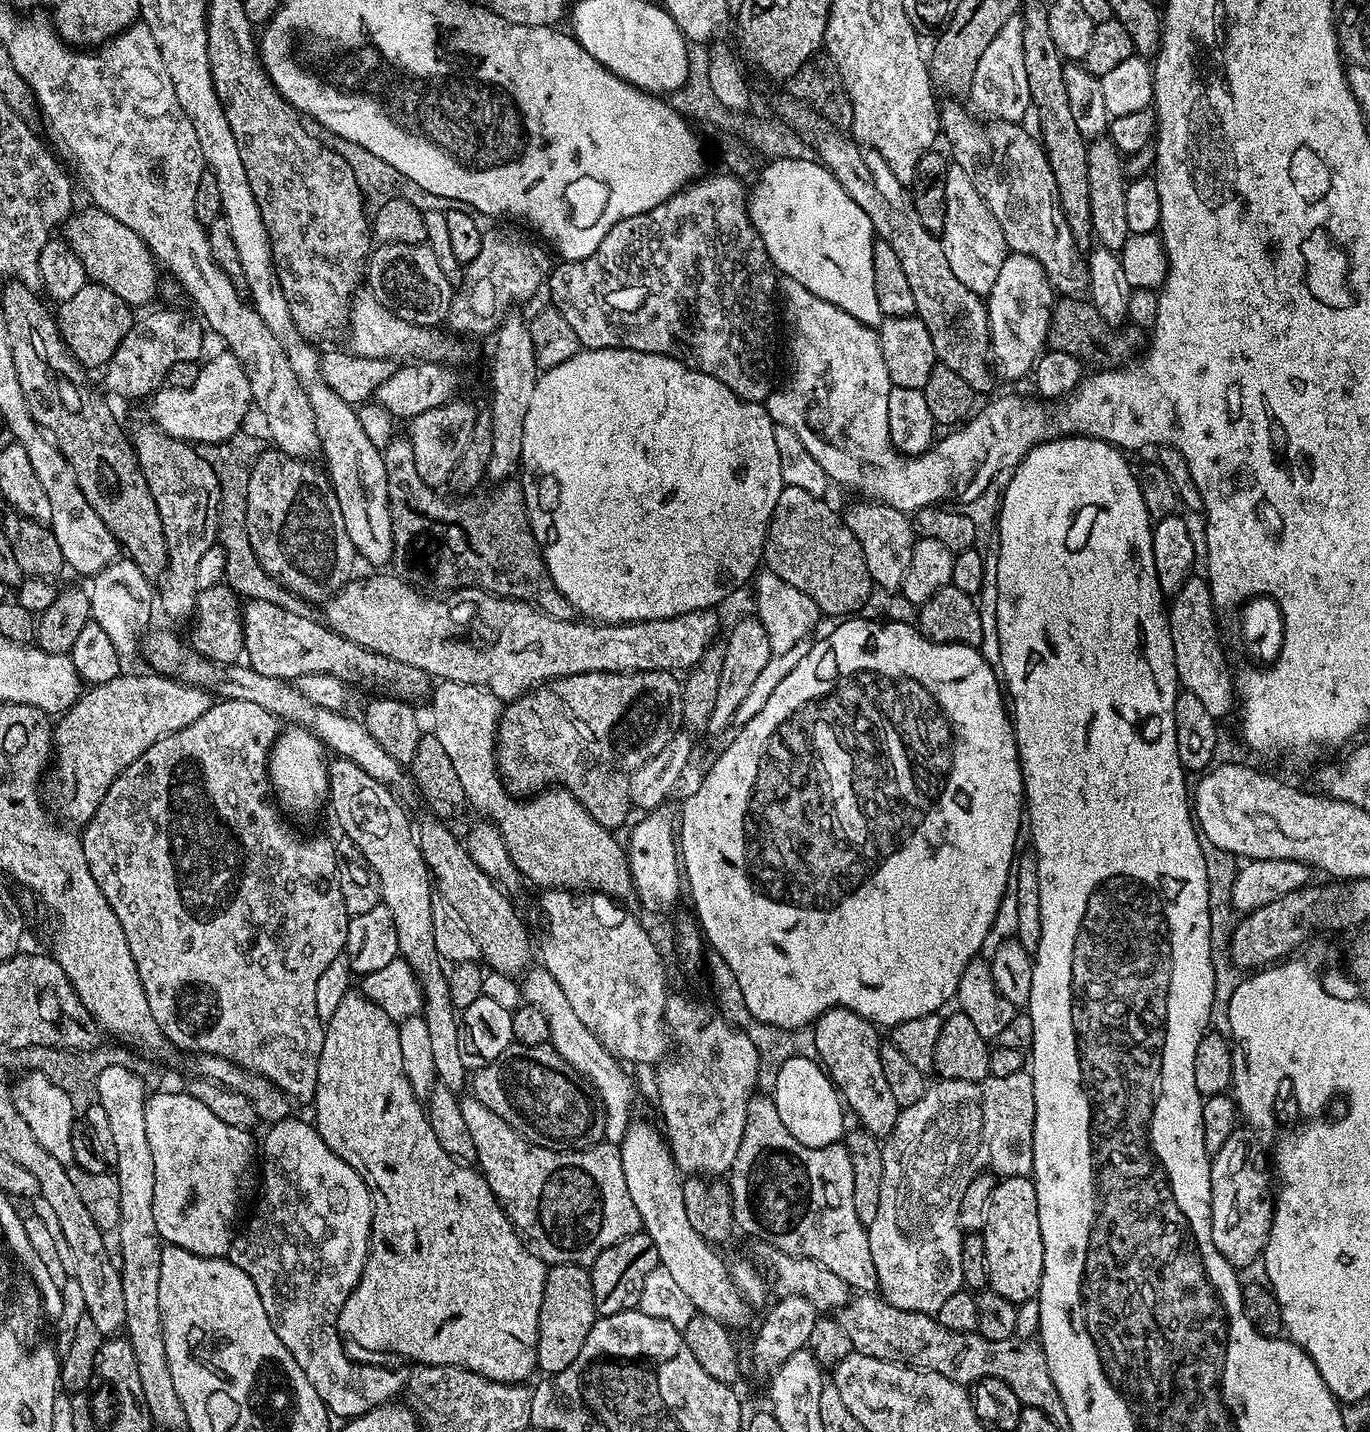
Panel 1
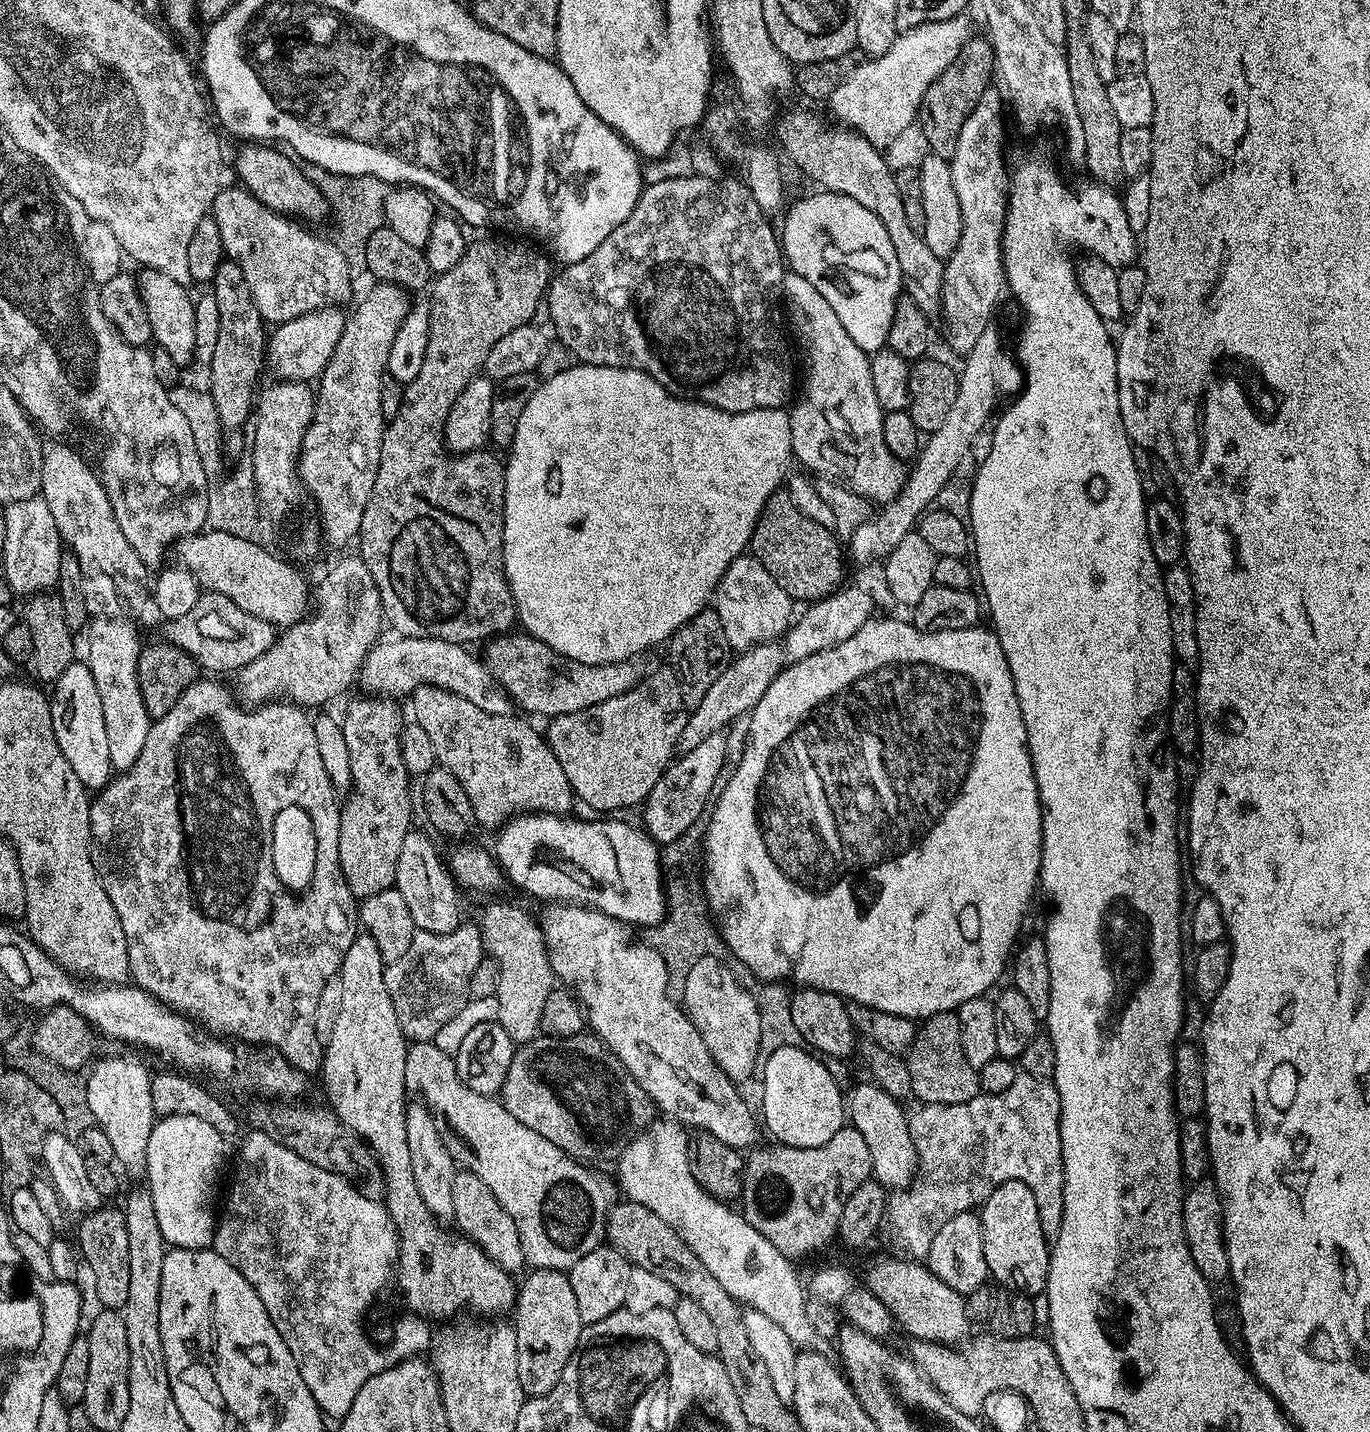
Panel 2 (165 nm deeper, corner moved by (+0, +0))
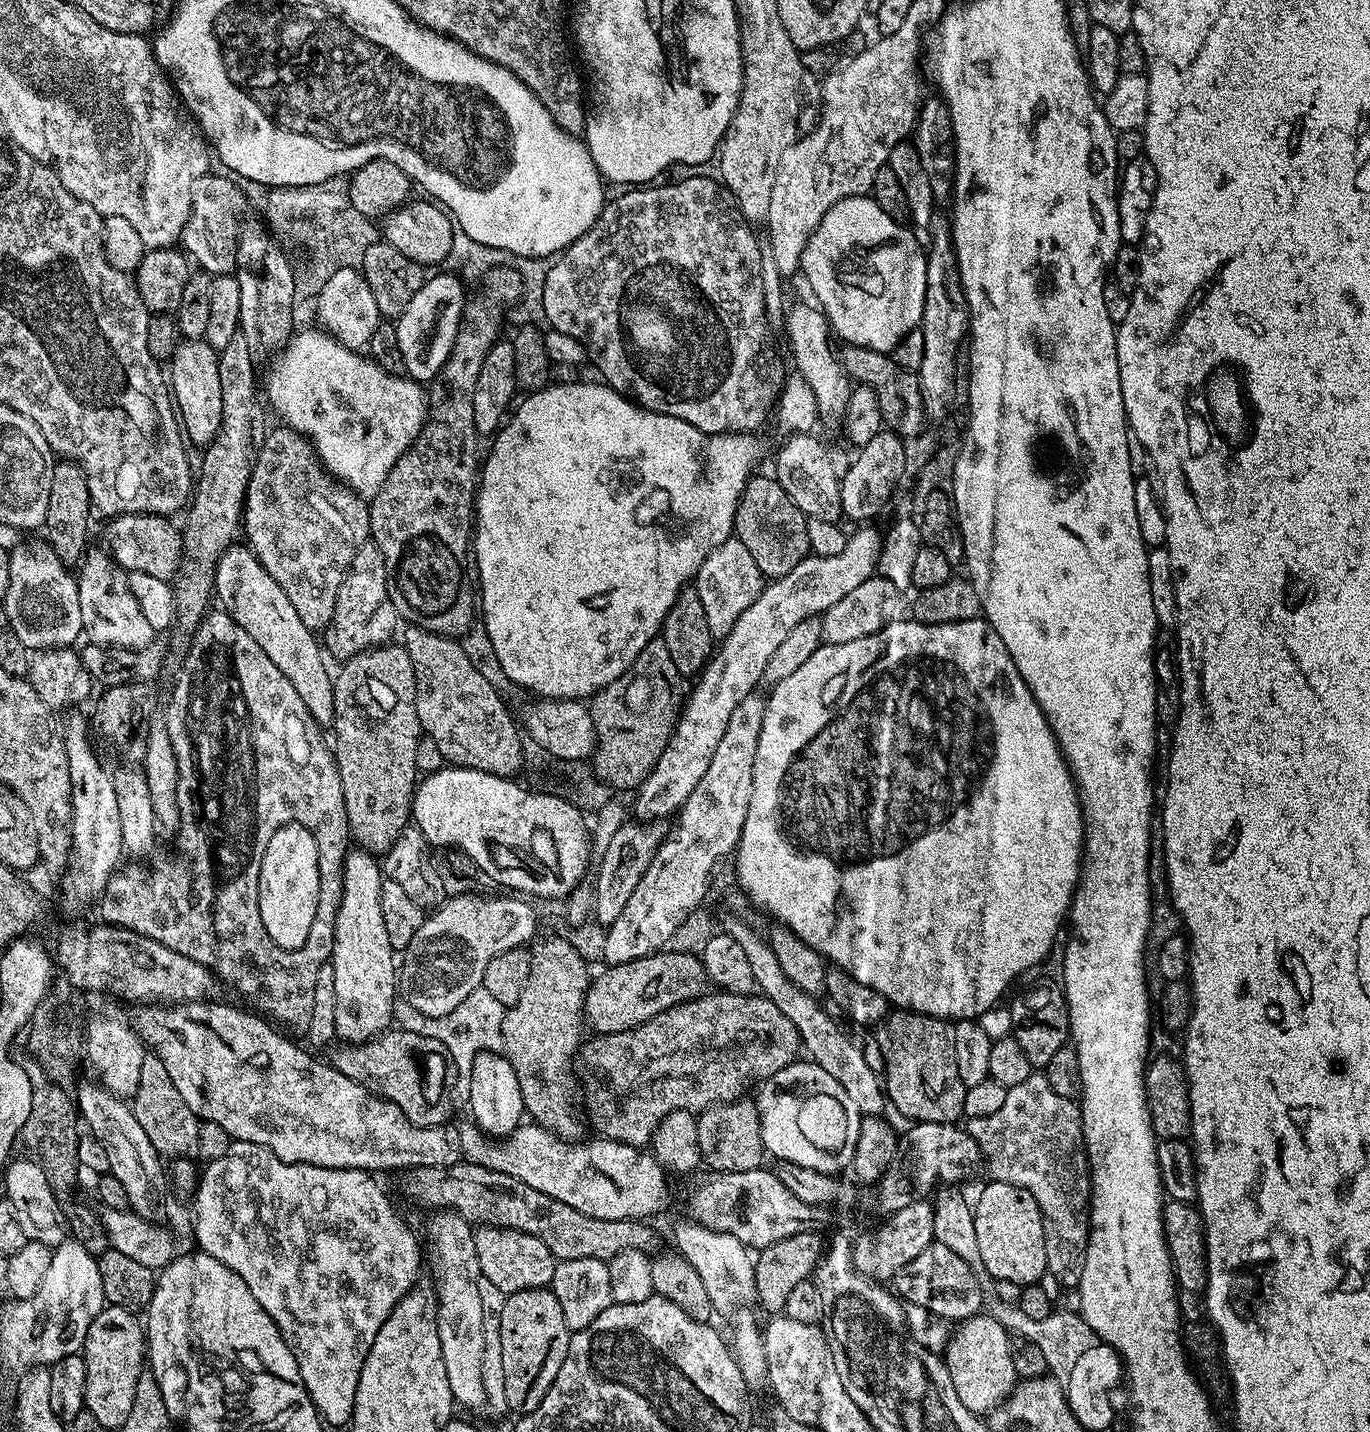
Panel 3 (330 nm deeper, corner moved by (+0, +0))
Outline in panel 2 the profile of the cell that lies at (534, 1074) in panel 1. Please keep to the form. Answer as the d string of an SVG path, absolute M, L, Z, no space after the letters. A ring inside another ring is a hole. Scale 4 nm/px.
M540 1034L536 1039L519 1045L512 1053L510 1070L506 1070L498 1096L506 1110L524 1126L542 1134L542 1138L550 1138L554 1146L581 1162L615 1161L637 1131L647 1128L654 1116L654 1105L646 1090L638 1086L626 1066L622 1066L622 1062L618 1062L618 1058L594 1034Z

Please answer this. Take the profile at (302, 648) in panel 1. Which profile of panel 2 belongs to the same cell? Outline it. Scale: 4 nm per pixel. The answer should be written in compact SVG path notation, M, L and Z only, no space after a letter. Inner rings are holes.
M204 592L194 607L179 618L163 623L165 641L195 658L199 667L216 672L236 672L270 648L277 638L275 625L256 615L246 614L230 598L217 592Z

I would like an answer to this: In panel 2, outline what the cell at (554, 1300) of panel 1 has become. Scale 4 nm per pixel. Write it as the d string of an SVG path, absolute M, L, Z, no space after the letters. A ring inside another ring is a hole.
M532 1268L529 1276L519 1281L516 1293L514 1327L518 1342L518 1382L522 1382L525 1397L541 1396L562 1378L566 1362L578 1346L581 1323L578 1318L578 1301L570 1287L567 1271L559 1268Z

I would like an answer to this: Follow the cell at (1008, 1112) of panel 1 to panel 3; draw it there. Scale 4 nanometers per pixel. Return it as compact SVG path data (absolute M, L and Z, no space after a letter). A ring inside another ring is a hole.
M1034 1074L1026 1082L1018 1082L1018 1086L1008 1089L1002 1110L986 1118L968 1120L966 1131L980 1144L992 1180L1022 1186L1034 1194L1034 1202L1038 1202L1038 1210L1044 1215L1048 1272L1057 1279L1061 1289L1079 1289L1092 1198L1079 1103L1054 1094L1047 1075Z

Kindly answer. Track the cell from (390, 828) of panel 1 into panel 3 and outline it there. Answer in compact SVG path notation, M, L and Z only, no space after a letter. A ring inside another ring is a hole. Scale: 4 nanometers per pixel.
M231 546L221 554L216 563L214 596L217 601L220 599L219 607L228 613L233 622L242 626L242 630L246 630L246 634L250 634L250 638L266 650L266 658L270 658L270 662L274 662L274 666L290 678L290 686L298 690L298 698L306 702L306 710L310 710L317 724L331 725L336 719L334 676L324 665L325 653L321 641L316 641L317 633L305 626L302 618L298 618L298 612L282 586L274 581L251 548Z

